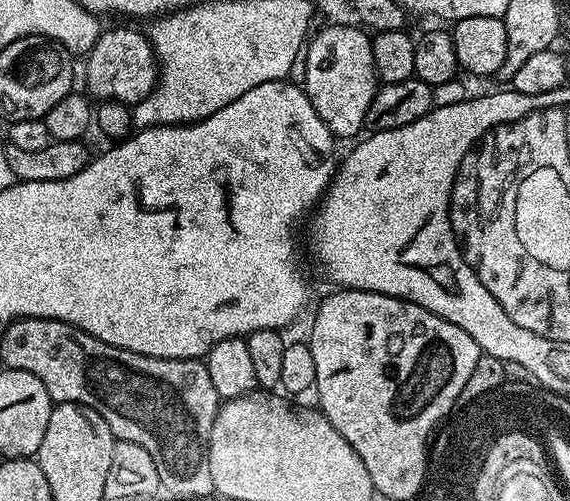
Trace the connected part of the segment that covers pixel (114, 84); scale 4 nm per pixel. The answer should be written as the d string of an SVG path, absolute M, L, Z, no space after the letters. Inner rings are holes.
M117 26L114 30L102 29L84 62L84 89L97 100L121 102L132 108L157 86L159 67L153 56L153 46L144 33L128 30L125 26Z

